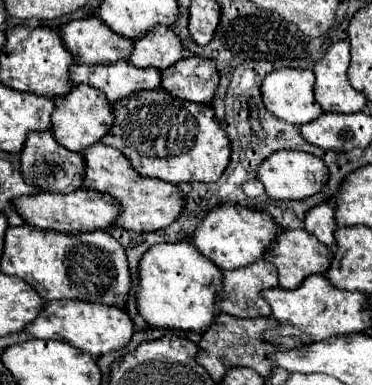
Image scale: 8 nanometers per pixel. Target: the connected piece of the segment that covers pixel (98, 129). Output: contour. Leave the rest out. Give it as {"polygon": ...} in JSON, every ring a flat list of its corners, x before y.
{"polygon":[[72,84,70,92,66,96,54,98,54,112,52,112,52,136,56,142,60,142,64,148,72,152,82,152,88,146,96,144,112,126,114,114,104,98,104,94,88,84]]}

